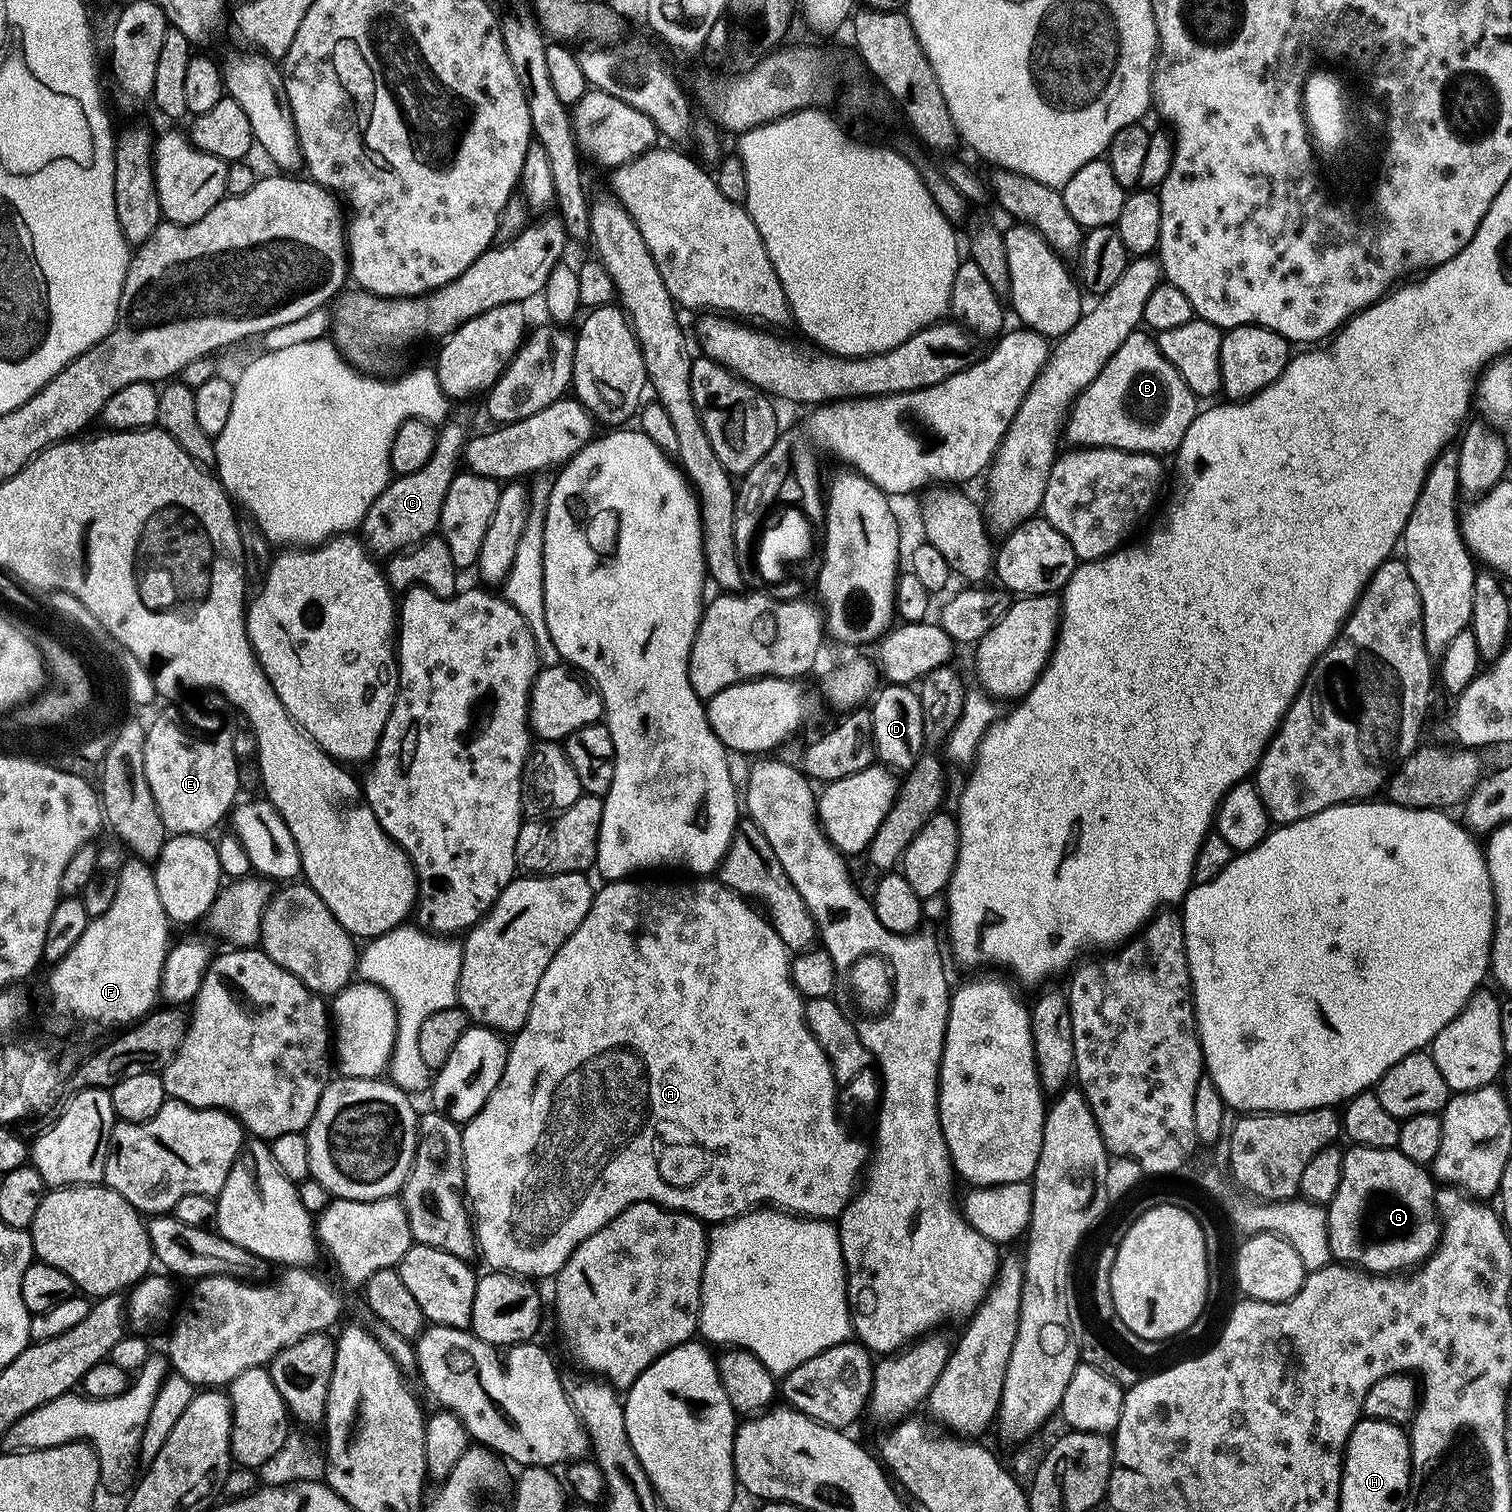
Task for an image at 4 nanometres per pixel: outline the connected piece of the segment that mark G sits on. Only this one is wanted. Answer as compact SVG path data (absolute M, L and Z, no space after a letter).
M1352 1146L1349 1149L1344 1152L1338 1194L1334 1194L1326 1208L1332 1260L1373 1274L1404 1274L1423 1265L1436 1251L1442 1231L1442 1221L1436 1210L1437 1185L1429 1169L1410 1162L1410 1158L1406 1158L1397 1147Z

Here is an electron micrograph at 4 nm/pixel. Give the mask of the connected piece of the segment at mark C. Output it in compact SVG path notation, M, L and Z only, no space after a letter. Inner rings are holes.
M455 418L449 419L439 429L430 462L426 462L426 466L414 474L389 479L382 494L374 498L370 510L366 510L364 515L362 539L373 556L391 558L414 544L421 544L439 529L442 502L446 502L446 490L450 490L450 482L461 467L464 445L469 437L470 432Z

